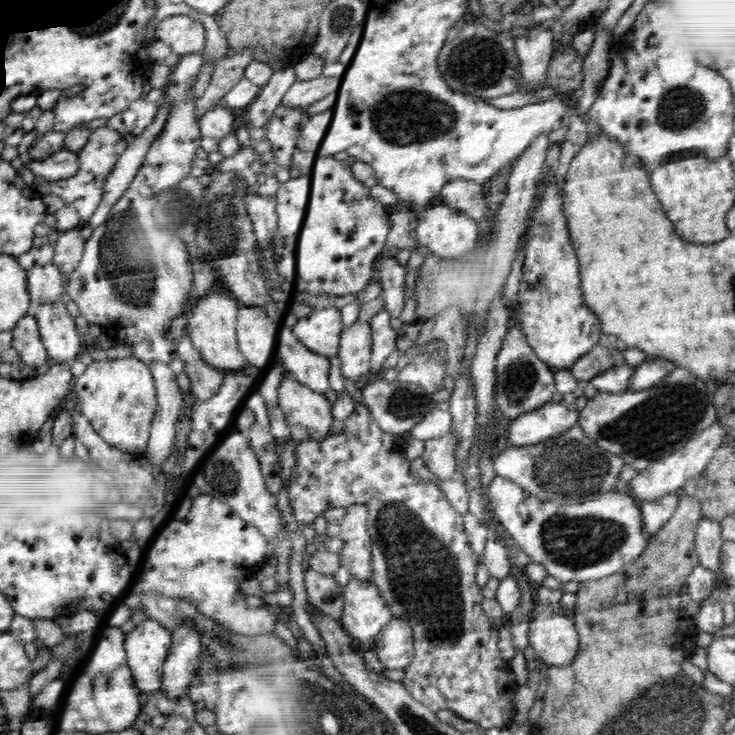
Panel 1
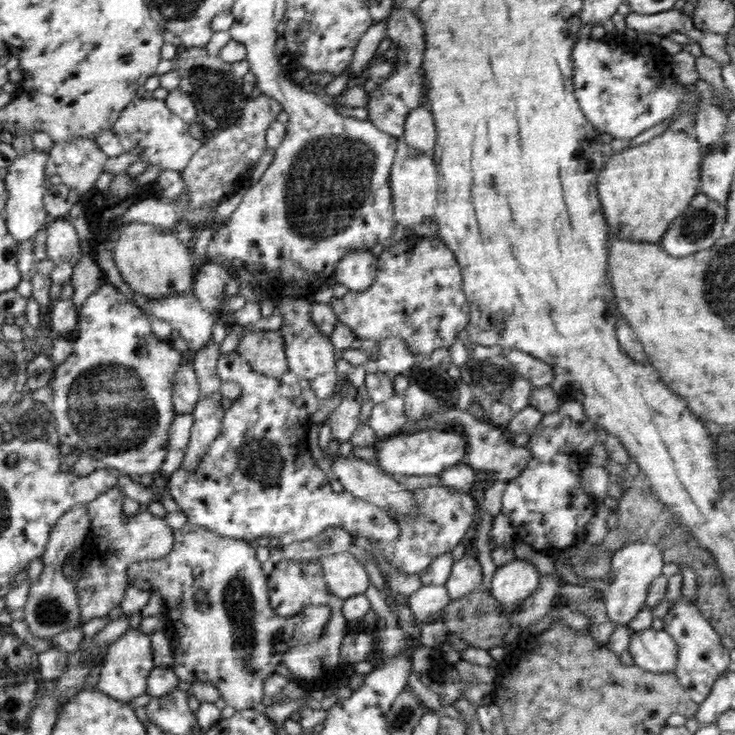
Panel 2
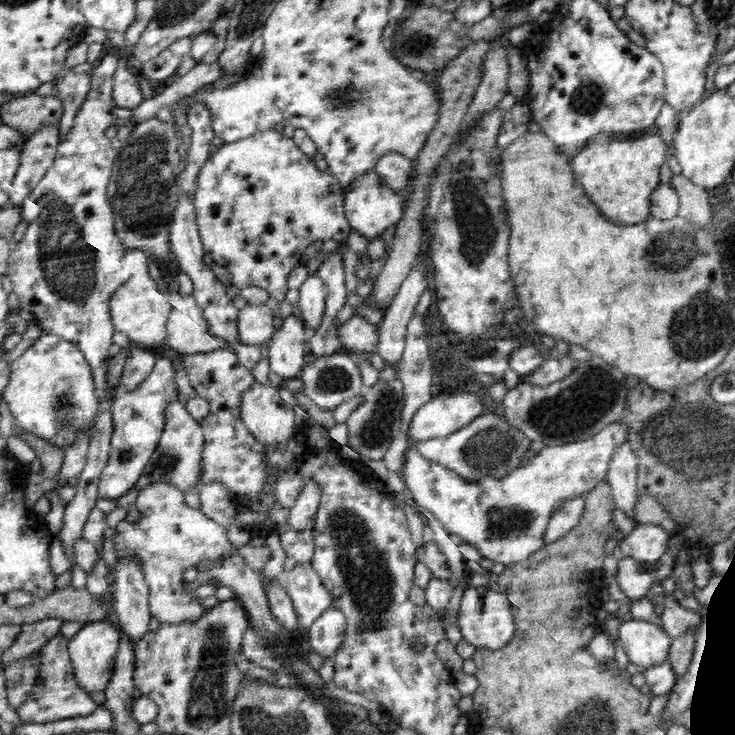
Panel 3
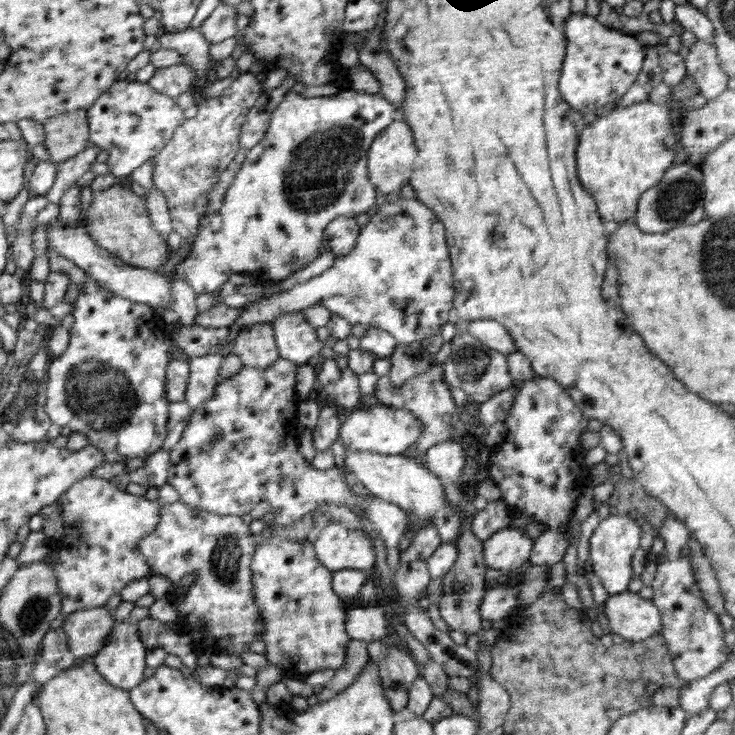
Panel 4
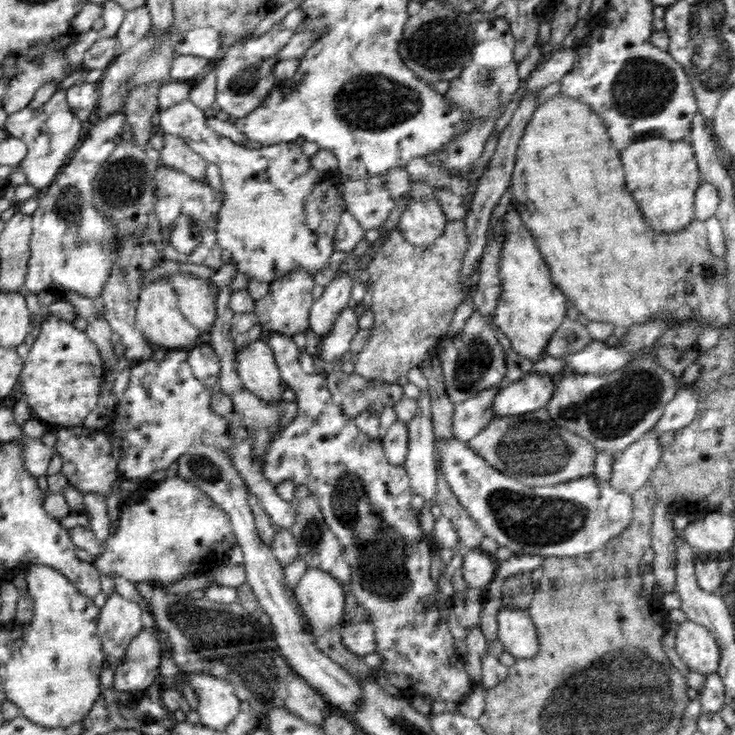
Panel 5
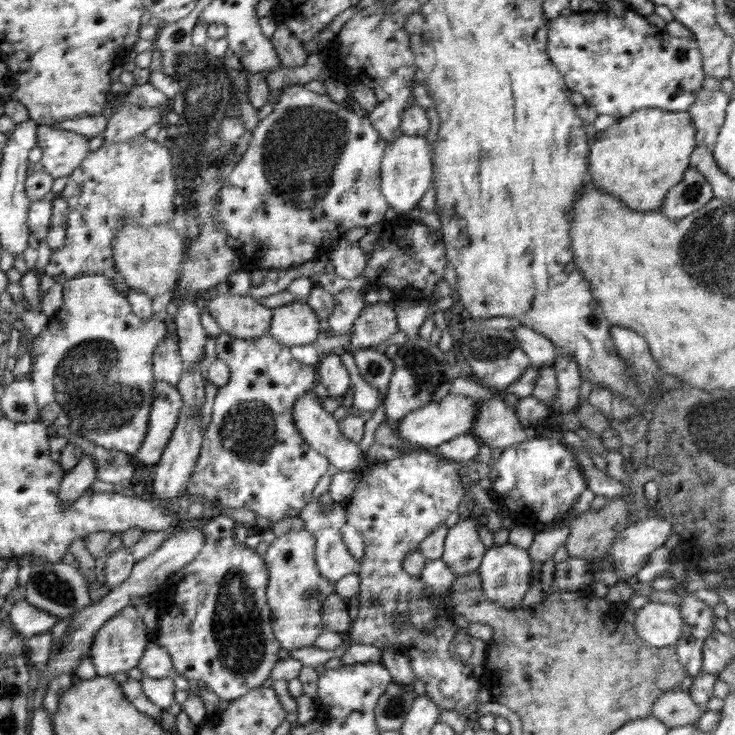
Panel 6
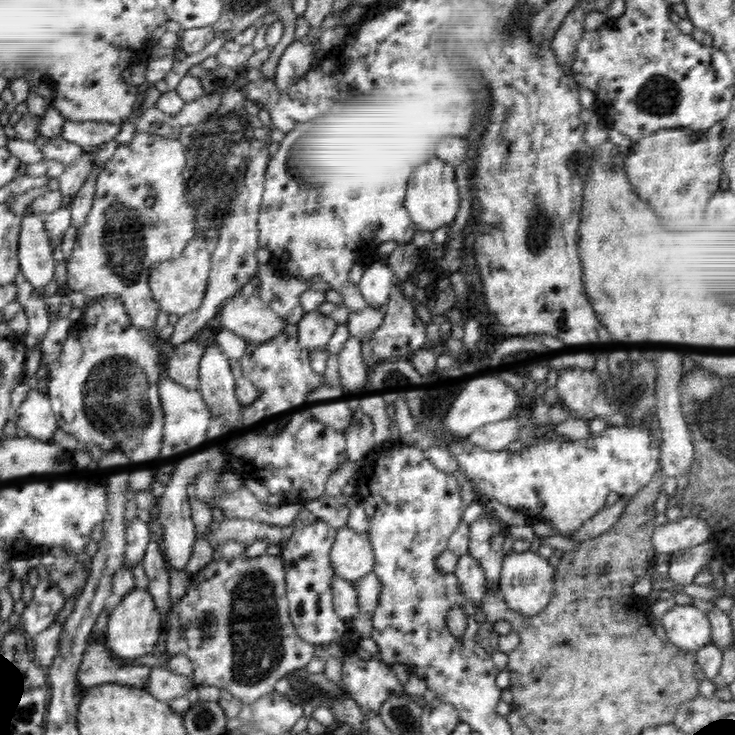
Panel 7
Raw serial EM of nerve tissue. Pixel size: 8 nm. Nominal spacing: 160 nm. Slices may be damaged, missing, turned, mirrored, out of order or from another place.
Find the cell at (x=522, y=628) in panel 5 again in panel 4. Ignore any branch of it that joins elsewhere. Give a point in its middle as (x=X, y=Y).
(x=512, y=548)

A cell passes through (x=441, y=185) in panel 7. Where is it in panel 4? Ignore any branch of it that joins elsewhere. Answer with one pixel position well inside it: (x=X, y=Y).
(x=392, y=157)

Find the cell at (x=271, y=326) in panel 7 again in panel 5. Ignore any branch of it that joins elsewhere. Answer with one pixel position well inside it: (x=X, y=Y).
(x=196, y=298)

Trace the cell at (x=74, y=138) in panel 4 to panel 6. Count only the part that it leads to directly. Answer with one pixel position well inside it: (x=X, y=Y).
(x=63, y=151)

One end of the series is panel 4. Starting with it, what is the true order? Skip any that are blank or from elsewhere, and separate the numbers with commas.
4, 2, 6, 7, 3, 1, 5

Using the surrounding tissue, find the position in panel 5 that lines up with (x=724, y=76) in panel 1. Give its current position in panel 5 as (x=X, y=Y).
(x=683, y=56)

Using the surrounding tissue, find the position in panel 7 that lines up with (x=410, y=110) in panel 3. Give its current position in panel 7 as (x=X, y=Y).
(x=478, y=105)

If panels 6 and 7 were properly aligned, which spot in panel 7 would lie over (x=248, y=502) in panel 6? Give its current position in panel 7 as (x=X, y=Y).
(x=266, y=492)

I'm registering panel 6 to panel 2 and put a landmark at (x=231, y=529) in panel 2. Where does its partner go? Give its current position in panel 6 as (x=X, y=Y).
(x=221, y=508)

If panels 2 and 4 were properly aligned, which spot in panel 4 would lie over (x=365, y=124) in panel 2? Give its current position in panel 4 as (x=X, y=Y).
(x=348, y=101)

